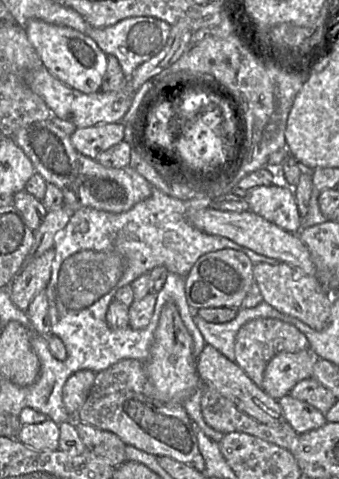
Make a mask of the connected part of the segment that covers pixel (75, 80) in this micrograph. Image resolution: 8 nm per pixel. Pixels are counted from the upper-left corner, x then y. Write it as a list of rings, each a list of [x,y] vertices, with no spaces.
[[[31,19],[25,32],[48,71],[67,86],[86,94],[101,90],[107,70],[107,54],[88,35],[67,26]]]

